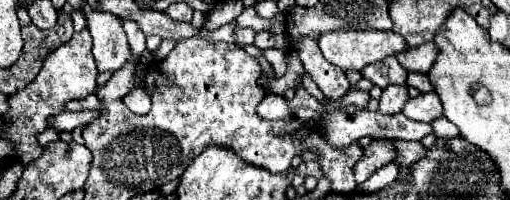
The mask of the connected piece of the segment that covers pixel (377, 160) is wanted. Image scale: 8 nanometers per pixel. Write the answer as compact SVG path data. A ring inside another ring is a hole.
M373 140L365 150L361 160L355 164L355 180L363 184L377 168L389 164L393 160L393 148L389 148L389 140Z

